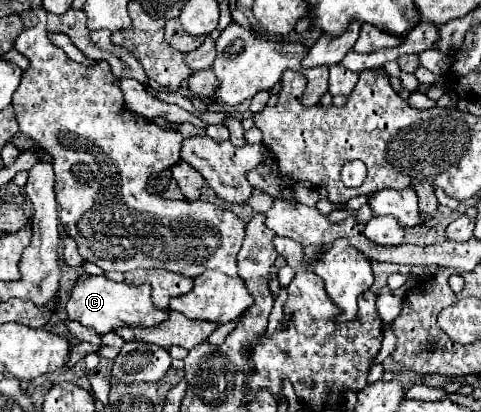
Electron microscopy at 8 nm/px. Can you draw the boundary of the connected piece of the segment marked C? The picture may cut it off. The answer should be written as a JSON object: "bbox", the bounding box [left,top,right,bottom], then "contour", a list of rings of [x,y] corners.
{"bbox":[66,277,170,335],"contour":[[[80,277],[80,281],[76,283],[66,303],[66,313],[68,313],[68,319],[80,321],[82,325],[92,327],[100,335],[106,335],[120,327],[156,327],[162,321],[166,321],[166,317],[170,315],[170,309],[166,311],[156,309],[152,303],[150,289],[152,287],[146,283],[132,287],[126,283],[110,281],[108,277]]]}

